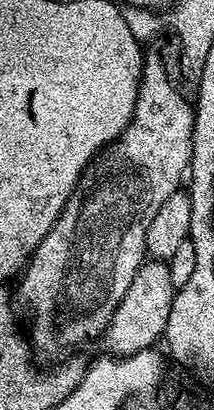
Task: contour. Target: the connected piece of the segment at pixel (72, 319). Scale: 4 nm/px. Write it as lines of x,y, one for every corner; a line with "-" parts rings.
146,52
141,80
137,82
133,118
117,139
101,150
91,168
81,174
77,188
67,199
51,231
43,235
39,247
20,274
21,286
17,293
33,320
29,329
33,332
31,341
36,348
38,345
45,353
57,353
60,349
85,345
96,337
98,340
104,334
109,320
115,315
115,307
119,307
123,295
127,295
135,275
147,260
145,240
151,219
159,215
159,207
163,207
163,203
167,203
186,180
193,154
194,112
194,106
190,102
188,105
184,95
173,86
160,55

